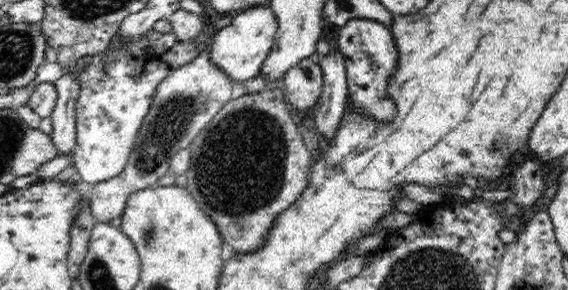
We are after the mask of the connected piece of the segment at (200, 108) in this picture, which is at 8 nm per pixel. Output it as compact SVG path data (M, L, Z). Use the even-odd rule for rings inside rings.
M209 43L192 62L173 71L161 82L149 113L144 117L128 164L118 176L92 186L88 202L97 222L108 223L120 217L134 192L154 187L168 173L168 162L179 150L190 147L199 132L205 130L226 102L232 100L232 81L222 69L212 65L208 52Z

